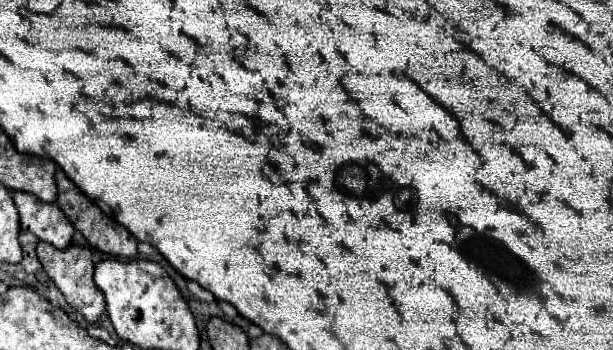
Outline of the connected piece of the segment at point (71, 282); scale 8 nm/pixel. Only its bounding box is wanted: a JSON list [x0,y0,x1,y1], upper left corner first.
[36,241,106,323]

